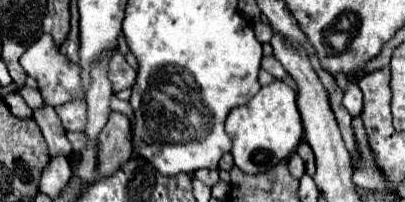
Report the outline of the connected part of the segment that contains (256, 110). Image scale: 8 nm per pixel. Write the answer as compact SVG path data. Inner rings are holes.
M275 80L269 86L263 86L249 104L233 108L227 116L225 128L233 136L231 154L235 166L245 174L265 174L295 152L301 142L303 126L297 110L297 92L283 80Z

